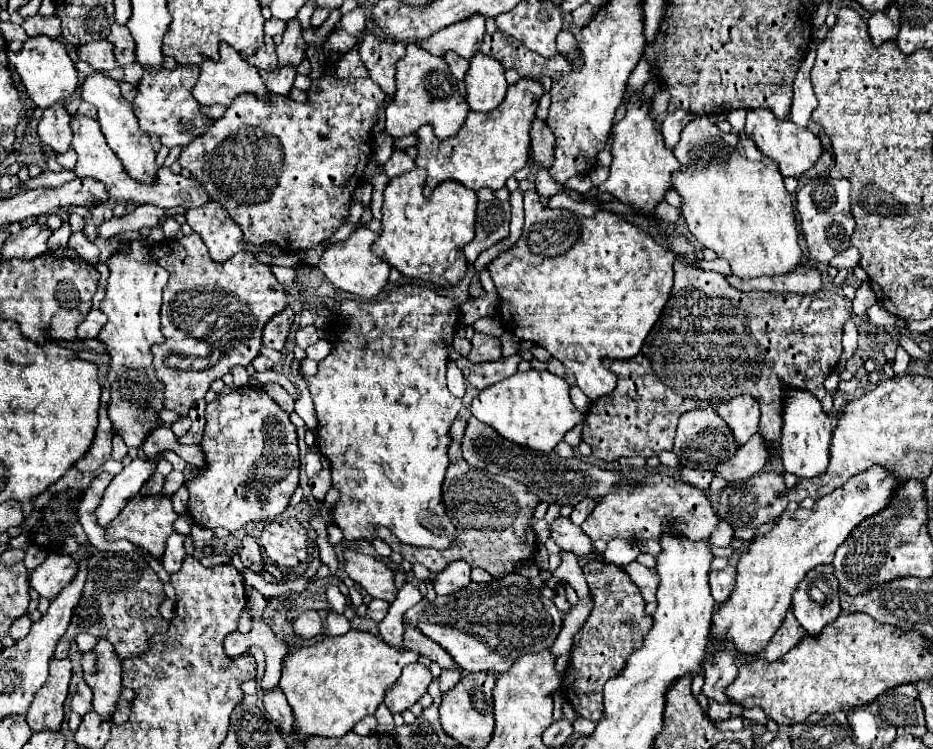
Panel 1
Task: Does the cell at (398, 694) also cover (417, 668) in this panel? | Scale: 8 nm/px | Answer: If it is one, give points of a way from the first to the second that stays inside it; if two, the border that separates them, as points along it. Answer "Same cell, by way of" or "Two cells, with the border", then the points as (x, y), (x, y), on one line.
Same cell, by way of (411, 684)

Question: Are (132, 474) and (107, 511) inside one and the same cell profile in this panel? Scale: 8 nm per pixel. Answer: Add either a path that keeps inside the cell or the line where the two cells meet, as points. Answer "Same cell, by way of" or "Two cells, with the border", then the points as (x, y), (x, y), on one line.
Same cell, by way of (121, 491)

